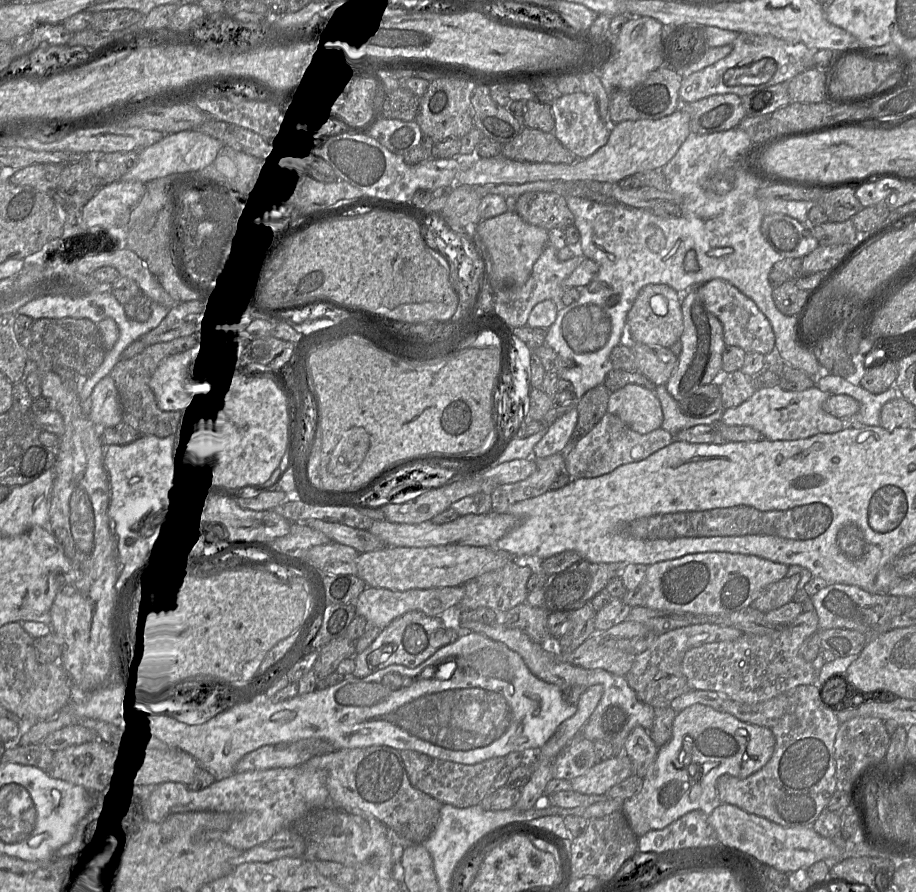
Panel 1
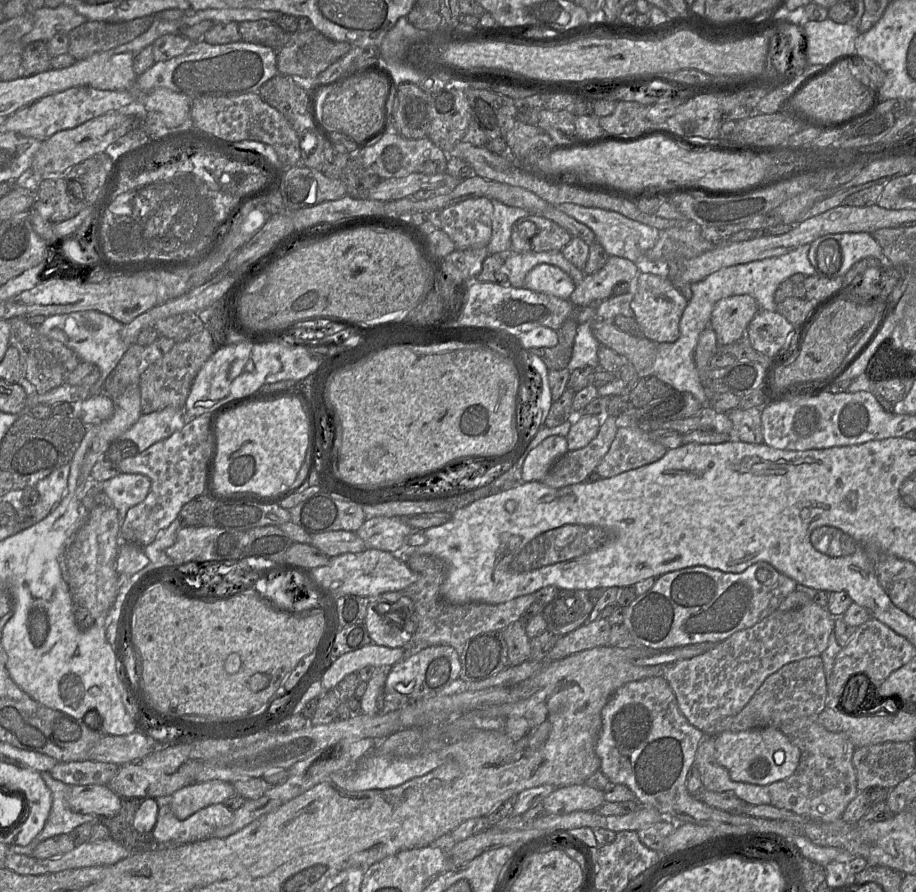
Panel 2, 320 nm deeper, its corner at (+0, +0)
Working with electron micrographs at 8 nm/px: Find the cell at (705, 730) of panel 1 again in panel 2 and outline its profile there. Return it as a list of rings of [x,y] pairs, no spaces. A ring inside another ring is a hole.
[[[777,727],[745,731],[723,731],[714,736],[716,758],[732,780],[769,785],[790,777],[800,761],[800,750]]]

